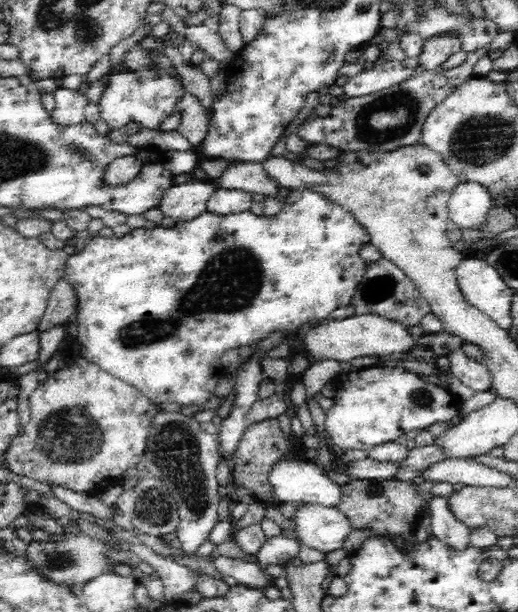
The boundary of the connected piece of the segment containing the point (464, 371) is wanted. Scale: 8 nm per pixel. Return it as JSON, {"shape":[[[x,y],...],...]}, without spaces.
{"shape":[[[462,347],[450,351],[446,356],[450,361],[449,372],[473,389],[475,393],[492,390],[492,377],[483,361],[478,362],[467,357]]]}

